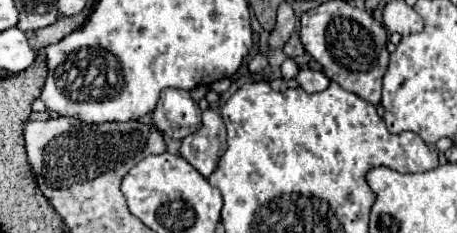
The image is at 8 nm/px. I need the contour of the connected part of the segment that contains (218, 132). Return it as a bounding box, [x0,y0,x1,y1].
[181,111,227,175]

